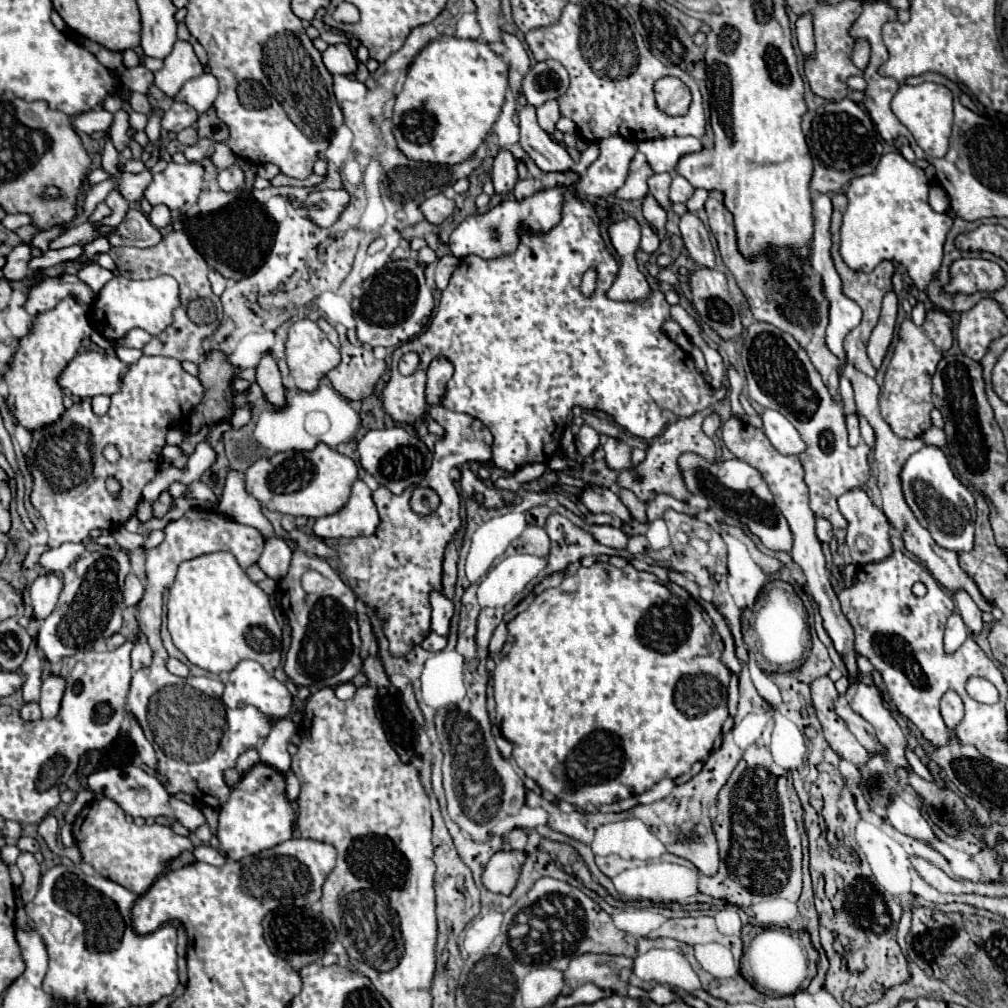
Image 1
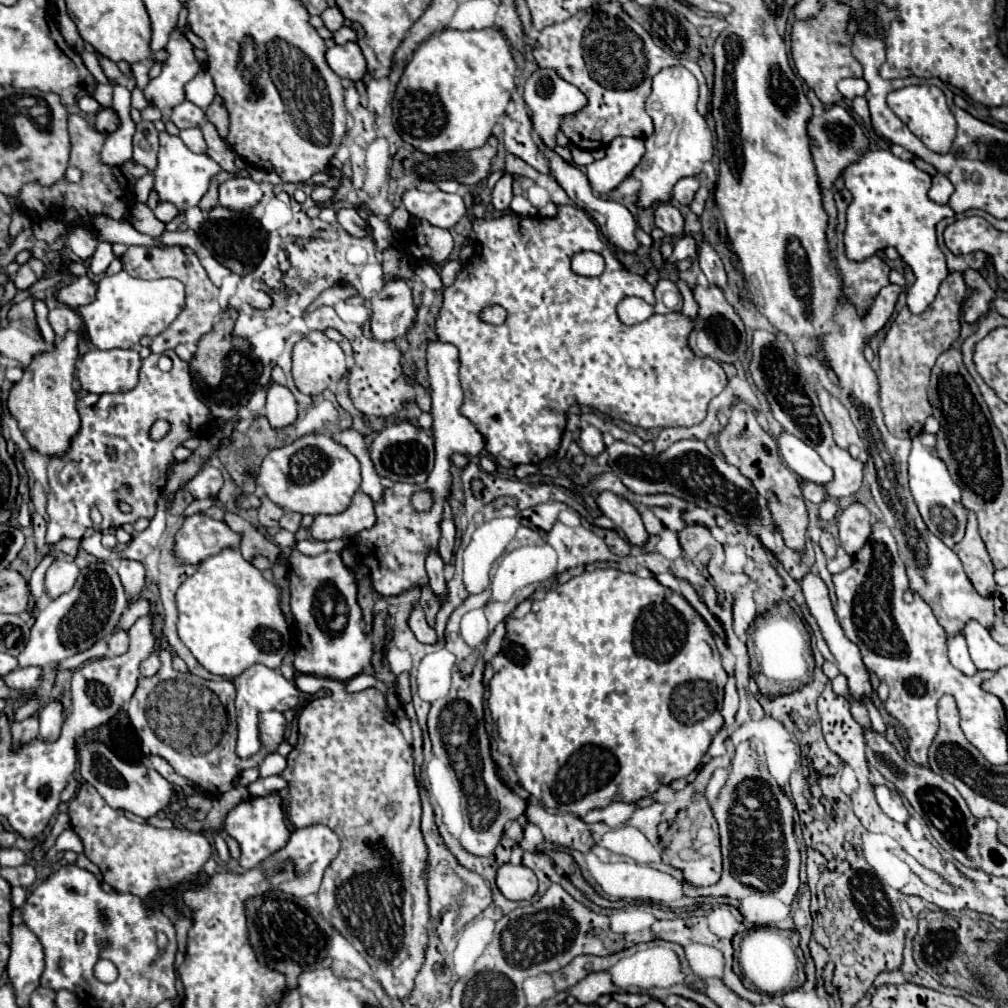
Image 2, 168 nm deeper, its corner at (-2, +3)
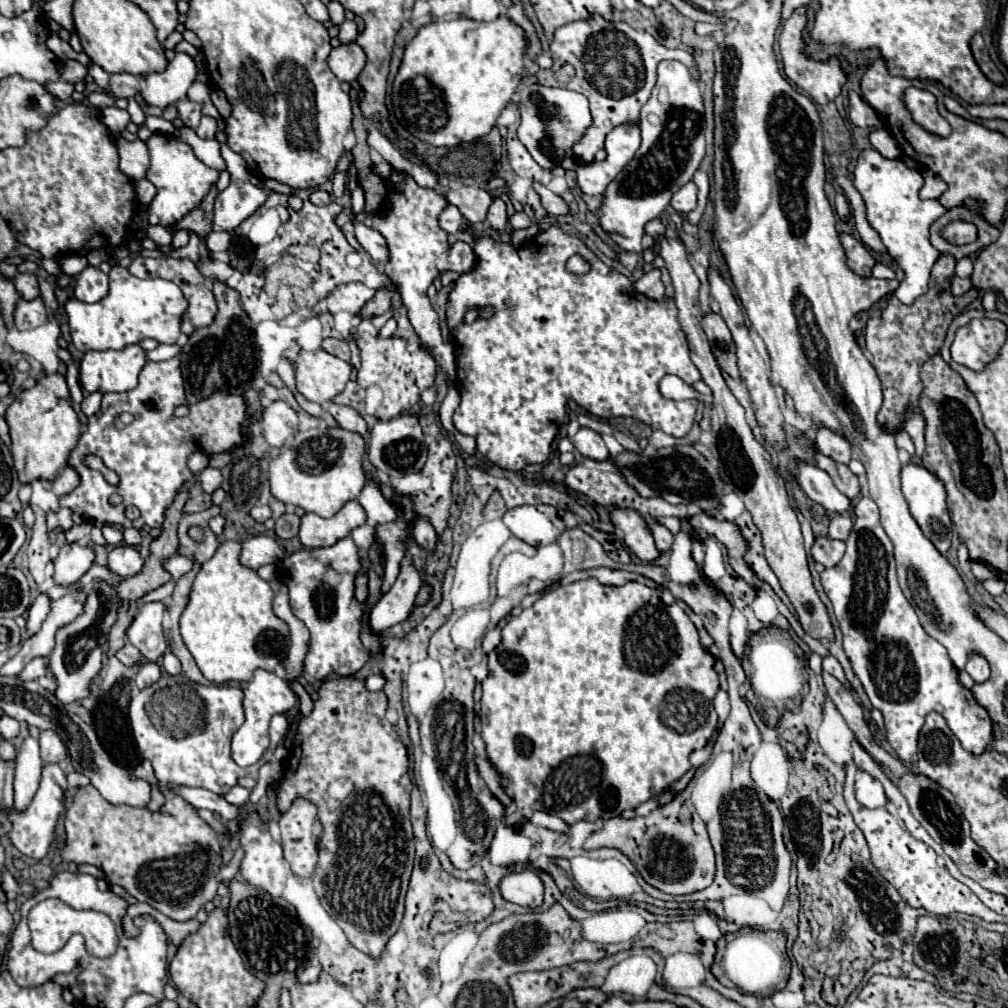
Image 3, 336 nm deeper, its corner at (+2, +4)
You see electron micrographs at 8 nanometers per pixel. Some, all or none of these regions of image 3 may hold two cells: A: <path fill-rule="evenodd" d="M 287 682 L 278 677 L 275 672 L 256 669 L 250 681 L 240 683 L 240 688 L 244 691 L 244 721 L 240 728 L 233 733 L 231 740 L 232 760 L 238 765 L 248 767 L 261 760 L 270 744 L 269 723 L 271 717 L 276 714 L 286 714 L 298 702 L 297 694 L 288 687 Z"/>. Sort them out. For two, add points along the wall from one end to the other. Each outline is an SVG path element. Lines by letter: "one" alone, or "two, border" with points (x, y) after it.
A: one

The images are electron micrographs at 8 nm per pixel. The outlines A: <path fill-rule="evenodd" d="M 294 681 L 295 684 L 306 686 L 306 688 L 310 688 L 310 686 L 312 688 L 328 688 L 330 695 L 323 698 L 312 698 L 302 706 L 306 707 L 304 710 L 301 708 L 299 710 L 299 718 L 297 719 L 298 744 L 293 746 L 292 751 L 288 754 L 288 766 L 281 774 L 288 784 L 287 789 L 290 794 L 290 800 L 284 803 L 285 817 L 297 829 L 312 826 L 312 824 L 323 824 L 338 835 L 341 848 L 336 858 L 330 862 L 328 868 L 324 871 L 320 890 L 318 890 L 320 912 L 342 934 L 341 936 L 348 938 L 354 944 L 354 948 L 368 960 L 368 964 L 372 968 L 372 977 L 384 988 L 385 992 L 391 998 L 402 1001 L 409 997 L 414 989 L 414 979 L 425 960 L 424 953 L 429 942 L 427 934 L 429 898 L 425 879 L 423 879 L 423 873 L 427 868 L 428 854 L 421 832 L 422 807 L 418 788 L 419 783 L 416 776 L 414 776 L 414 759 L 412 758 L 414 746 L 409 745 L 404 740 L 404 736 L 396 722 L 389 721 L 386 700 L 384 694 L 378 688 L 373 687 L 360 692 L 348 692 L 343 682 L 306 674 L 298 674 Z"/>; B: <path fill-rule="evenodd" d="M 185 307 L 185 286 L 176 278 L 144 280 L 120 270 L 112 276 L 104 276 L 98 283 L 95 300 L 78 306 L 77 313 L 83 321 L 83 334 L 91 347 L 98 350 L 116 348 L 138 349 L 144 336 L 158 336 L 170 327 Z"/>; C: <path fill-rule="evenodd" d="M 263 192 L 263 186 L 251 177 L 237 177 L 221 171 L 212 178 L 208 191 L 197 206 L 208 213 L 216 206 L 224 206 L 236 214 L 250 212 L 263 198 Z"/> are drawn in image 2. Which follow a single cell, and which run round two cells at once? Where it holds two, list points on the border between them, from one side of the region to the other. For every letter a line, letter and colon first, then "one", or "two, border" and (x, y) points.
A: one
B: one
C: two, border (235, 176), (229, 177), (218, 187), (219, 205)

